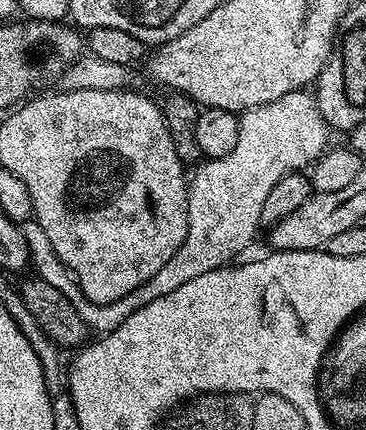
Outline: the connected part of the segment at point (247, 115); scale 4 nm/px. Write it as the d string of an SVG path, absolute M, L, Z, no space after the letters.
M307 91L281 95L281 99L273 99L273 103L243 110L233 151L221 159L200 160L194 166L195 174L190 174L187 187L189 227L185 243L181 243L177 255L173 255L173 259L169 259L169 263L165 263L153 279L137 287L137 291L125 295L125 299L117 299L108 305L98 305L89 300L61 259L57 259L41 223L32 219L22 222L21 228L29 247L29 263L34 276L57 287L57 291L61 291L61 295L77 307L77 315L85 319L88 330L95 332L96 329L99 335L111 333L121 327L133 311L145 307L145 303L153 303L153 299L161 299L169 295L169 291L177 291L177 287L189 283L189 279L197 279L197 275L205 275L205 271L232 264L238 253L245 252L255 232L261 229L261 209L269 191L286 176L298 174L314 165L328 148L327 133L329 126L319 110L319 102Z

